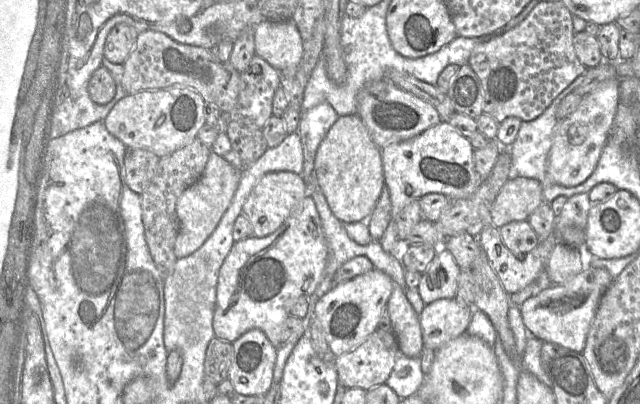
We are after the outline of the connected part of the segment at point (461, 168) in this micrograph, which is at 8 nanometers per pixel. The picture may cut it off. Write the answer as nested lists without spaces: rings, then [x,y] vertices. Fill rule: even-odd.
[[[441,122],[420,135],[383,147],[381,150],[385,187],[391,199],[391,219],[380,239],[382,248],[390,254],[398,254],[404,242],[397,236],[396,221],[403,208],[415,199],[429,193],[440,193],[451,201],[472,196],[482,183],[474,163],[474,148],[449,122]]]

